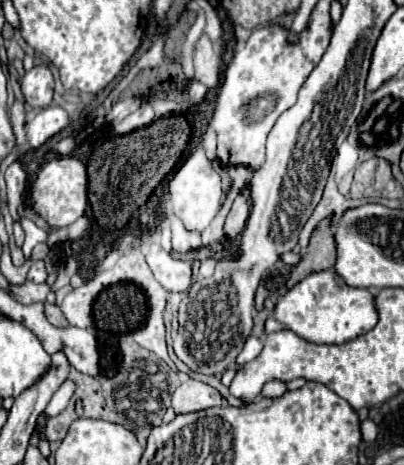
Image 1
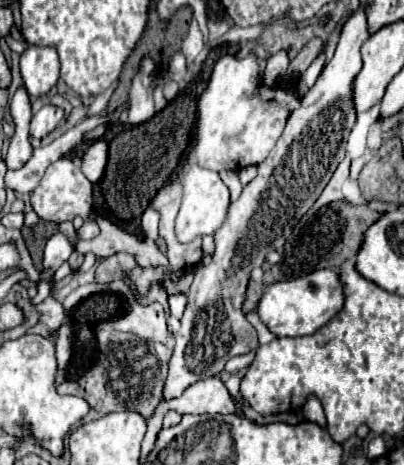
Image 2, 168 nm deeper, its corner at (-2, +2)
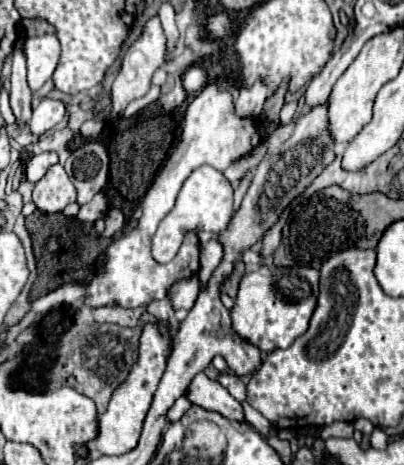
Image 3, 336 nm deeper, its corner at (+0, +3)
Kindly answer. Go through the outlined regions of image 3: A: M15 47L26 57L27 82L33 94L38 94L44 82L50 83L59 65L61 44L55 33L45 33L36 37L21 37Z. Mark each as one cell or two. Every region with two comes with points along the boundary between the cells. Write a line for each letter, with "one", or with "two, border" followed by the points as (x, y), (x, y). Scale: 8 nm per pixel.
A: one

